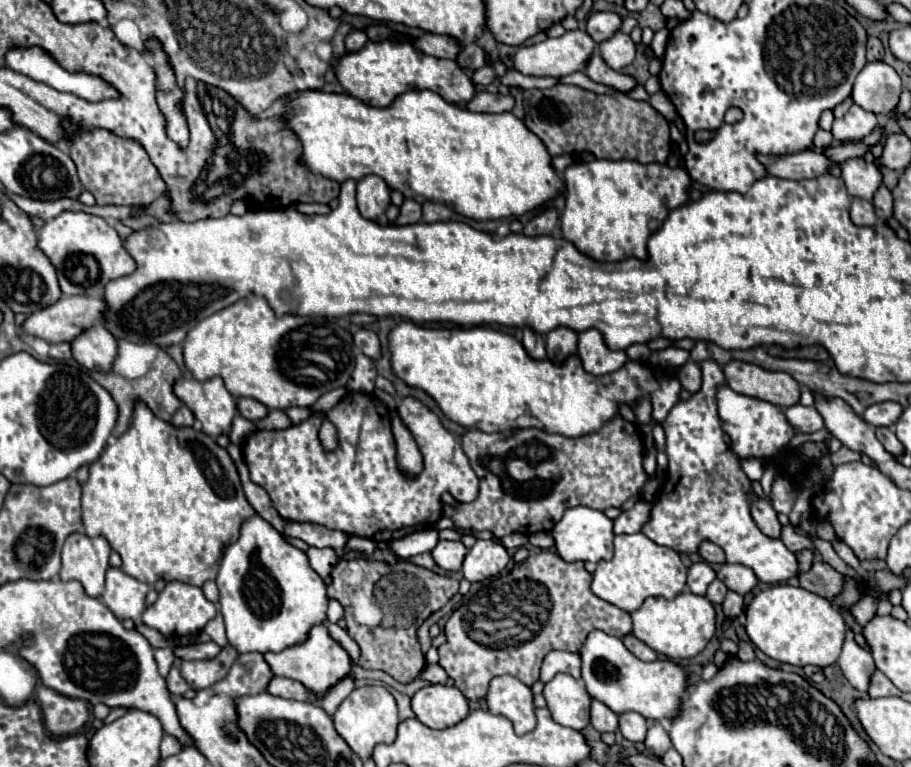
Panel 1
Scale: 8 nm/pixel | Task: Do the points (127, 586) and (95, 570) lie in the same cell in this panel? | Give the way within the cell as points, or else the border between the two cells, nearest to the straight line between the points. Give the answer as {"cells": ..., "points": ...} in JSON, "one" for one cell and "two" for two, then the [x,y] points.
{"cells":"two","points":[[100,598],[100,596],[103,594],[103,591],[105,591],[105,577],[107,574],[107,569],[109,569],[110,566]]}

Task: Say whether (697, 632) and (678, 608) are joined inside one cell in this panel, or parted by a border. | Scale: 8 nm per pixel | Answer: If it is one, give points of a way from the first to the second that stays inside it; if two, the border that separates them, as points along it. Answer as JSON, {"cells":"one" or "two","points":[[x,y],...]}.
{"cells":"one","points":[[690,620]]}

